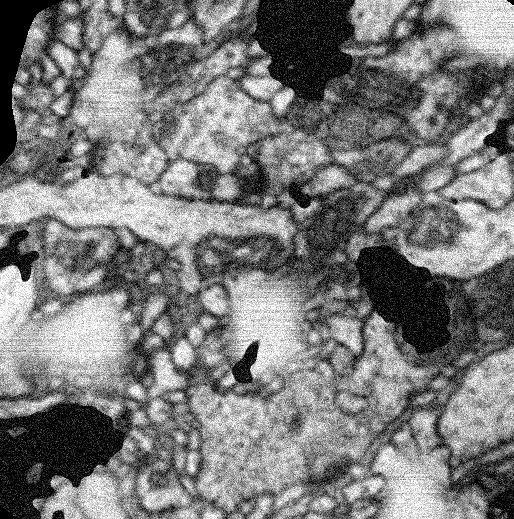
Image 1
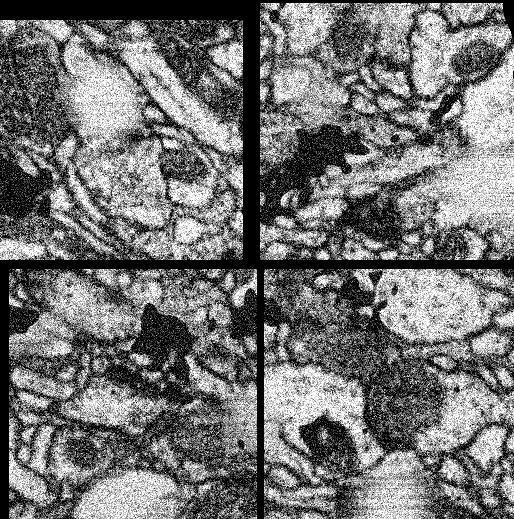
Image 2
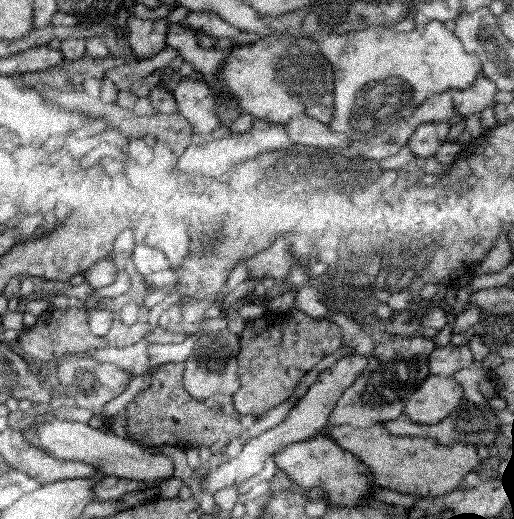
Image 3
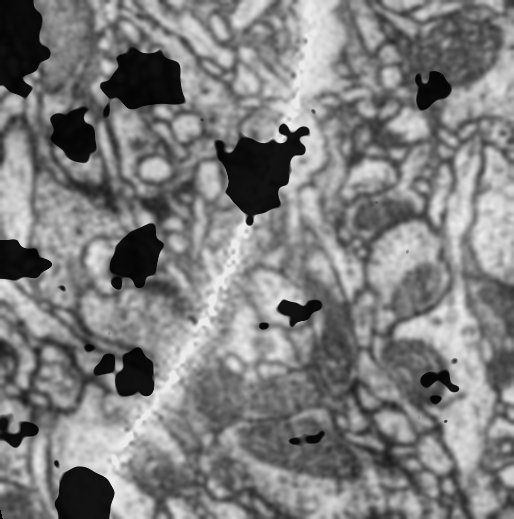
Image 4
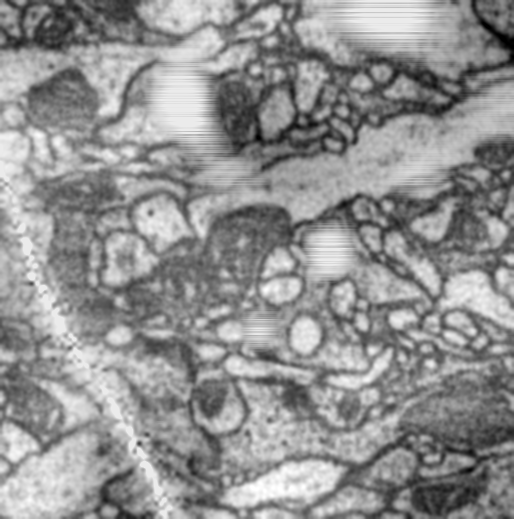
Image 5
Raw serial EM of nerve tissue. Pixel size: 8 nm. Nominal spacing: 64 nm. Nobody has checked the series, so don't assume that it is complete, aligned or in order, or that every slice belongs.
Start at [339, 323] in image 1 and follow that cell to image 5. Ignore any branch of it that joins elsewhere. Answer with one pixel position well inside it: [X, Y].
[276, 113]

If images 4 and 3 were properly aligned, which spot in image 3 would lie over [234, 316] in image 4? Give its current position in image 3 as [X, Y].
[277, 255]

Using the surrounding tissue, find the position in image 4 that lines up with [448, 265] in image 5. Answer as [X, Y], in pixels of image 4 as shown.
[199, 13]

